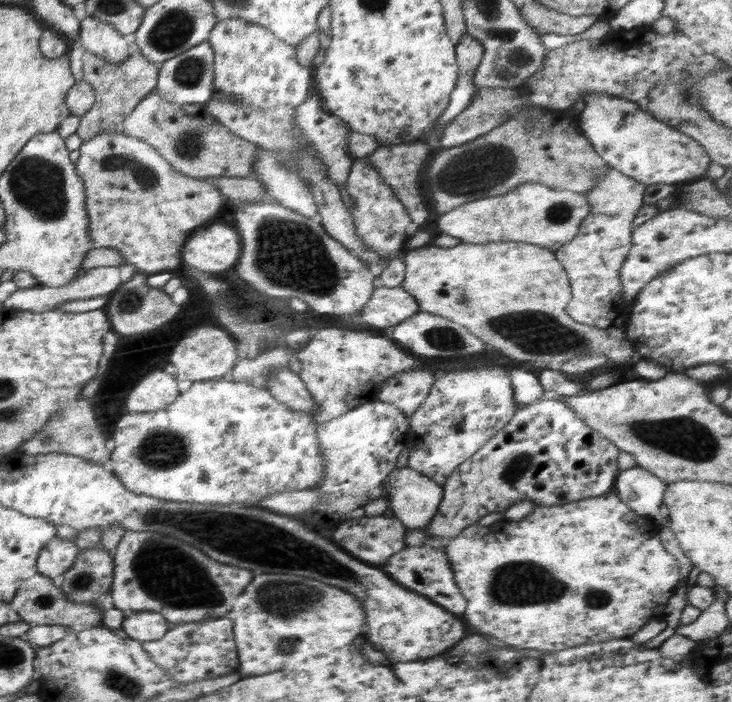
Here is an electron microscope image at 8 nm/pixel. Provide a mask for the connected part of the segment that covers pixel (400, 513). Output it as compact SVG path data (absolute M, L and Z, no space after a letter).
M408 464L405 467L394 467L382 481L382 484L388 488L390 508L394 512L395 519L412 530L428 527L438 510L440 500L442 500L442 486L440 488L440 484L432 480L430 476L411 469Z

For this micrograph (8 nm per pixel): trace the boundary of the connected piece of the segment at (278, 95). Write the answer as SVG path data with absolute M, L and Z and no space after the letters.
M239 18L218 21L208 35L208 43L214 51L214 94L231 94L237 102L247 102L253 110L268 110L277 106L294 106L305 101L312 86L313 70L298 64L296 49L272 34L265 26L251 24Z

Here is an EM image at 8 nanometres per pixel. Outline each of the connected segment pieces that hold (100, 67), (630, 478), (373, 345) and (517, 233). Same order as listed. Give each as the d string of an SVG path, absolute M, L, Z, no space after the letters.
M88 51L82 54L81 59L84 81L92 85L95 90L94 104L80 117L79 128L75 132L85 143L101 132L118 130L118 124L155 88L162 62L150 62L148 58L143 57L140 51L129 54L126 60L117 62L117 64L106 62L104 58Z
M636 465L618 473L613 491L634 512L648 516L659 527L664 527L670 523L668 508L663 504L667 485L649 470Z
M319 328L316 334L297 351L302 383L318 405L316 422L326 422L357 406L377 399L382 385L396 374L428 366L396 347L393 339L372 332L342 328Z
M525 182L509 193L467 202L449 213L439 215L437 230L460 241L484 245L494 242L522 242L542 246L556 253L576 236L580 223L590 214L585 194L571 189L554 189L535 182Z

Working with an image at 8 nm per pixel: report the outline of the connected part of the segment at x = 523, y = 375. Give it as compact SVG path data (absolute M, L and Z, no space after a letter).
M522 366L509 368L508 373L518 408L524 408L524 406L530 405L548 394L542 389L535 371L529 371L525 366Z

